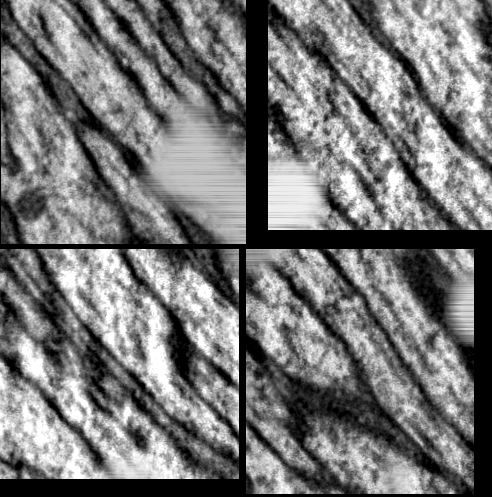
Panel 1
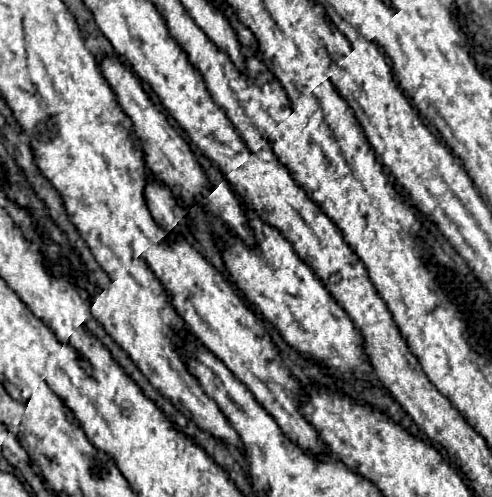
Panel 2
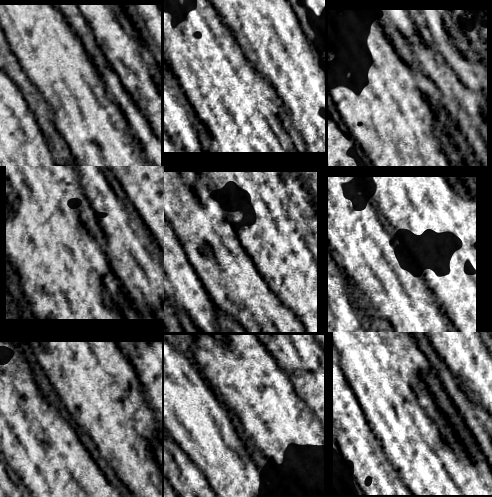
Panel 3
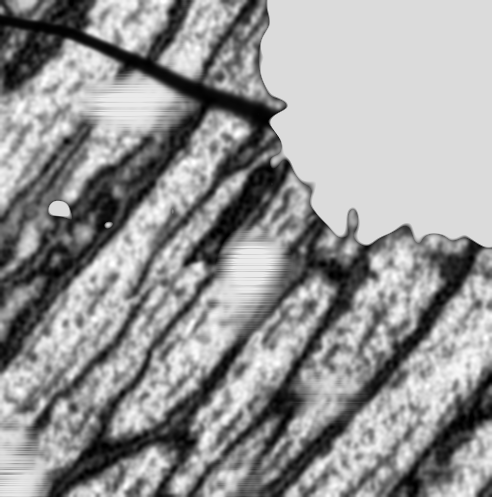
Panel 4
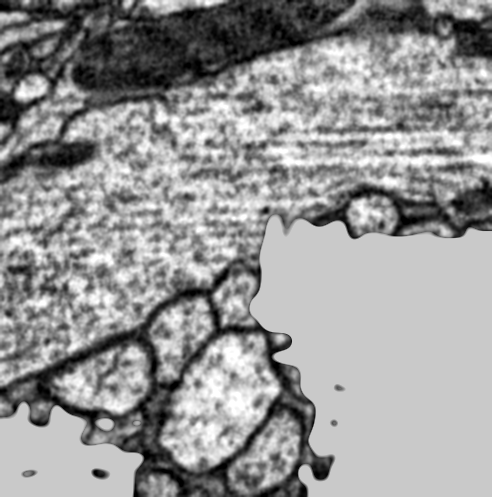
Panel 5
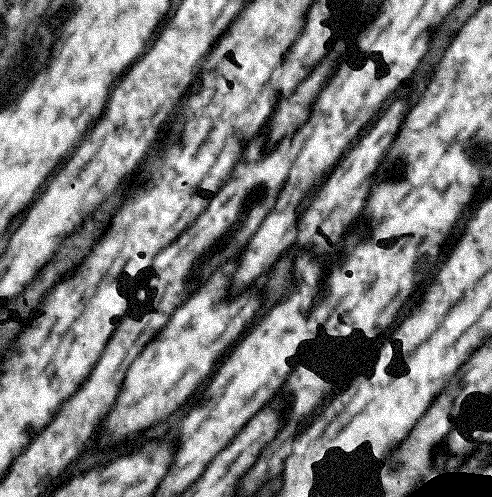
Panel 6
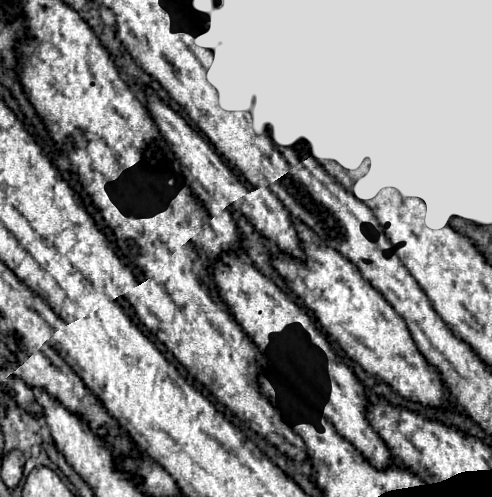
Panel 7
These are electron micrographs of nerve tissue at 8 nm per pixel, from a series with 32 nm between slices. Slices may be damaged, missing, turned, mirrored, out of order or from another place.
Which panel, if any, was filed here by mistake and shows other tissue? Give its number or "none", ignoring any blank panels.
5

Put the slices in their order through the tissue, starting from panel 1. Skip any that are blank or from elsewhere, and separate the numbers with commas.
1, 2, 3, 6, 7, 4

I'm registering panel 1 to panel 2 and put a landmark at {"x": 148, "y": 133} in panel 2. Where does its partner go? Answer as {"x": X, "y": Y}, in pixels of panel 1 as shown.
{"x": 133, "y": 203}

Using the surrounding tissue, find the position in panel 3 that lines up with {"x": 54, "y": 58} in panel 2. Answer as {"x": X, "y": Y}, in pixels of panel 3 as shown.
{"x": 11, "y": 152}

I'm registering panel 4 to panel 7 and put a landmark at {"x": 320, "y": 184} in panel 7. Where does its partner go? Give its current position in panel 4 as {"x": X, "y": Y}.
{"x": 210, "y": 213}

